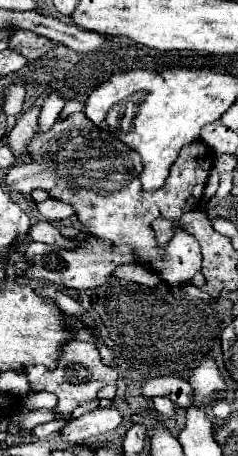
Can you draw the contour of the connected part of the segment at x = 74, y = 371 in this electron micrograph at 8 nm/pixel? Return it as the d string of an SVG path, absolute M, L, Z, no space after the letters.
M70 339L62 345L60 349L60 357L58 357L58 365L54 371L48 371L46 367L38 365L38 367L28 367L20 371L28 383L30 383L30 391L48 391L54 393L58 397L58 405L56 405L56 415L64 421L72 419L70 413L76 405L90 401L98 395L98 391L108 385L108 383L116 383L118 379L118 369L116 367L108 367L102 363L100 353L96 349L94 343L90 341L78 341L78 339Z

